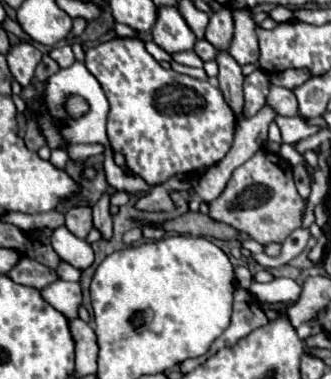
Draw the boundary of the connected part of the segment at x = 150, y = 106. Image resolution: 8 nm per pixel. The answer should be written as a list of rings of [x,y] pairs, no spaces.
[[[115,37],[93,49],[87,49],[85,67],[99,81],[109,101],[107,135],[111,141],[111,149],[121,151],[127,157],[127,165],[137,175],[141,175],[147,185],[155,187],[177,173],[193,173],[213,167],[227,155],[237,123],[221,91],[209,81],[199,81],[173,69],[163,69],[151,57],[151,53],[147,53],[145,43],[135,37]]]

